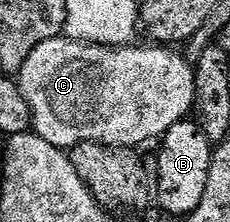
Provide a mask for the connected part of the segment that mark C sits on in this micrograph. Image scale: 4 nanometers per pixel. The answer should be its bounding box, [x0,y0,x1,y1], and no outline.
[16,36,194,152]

